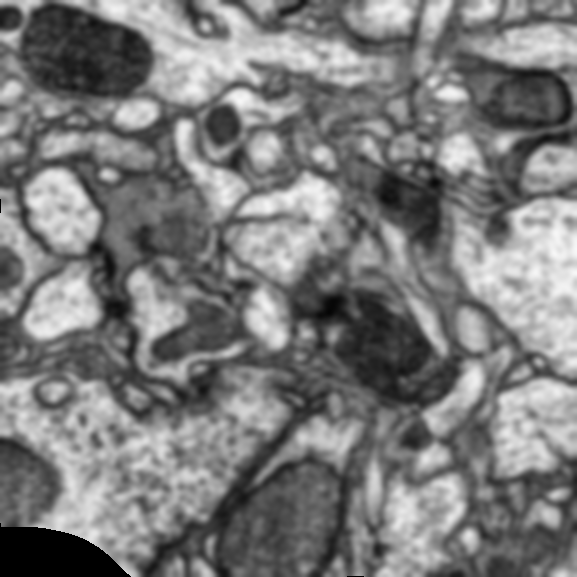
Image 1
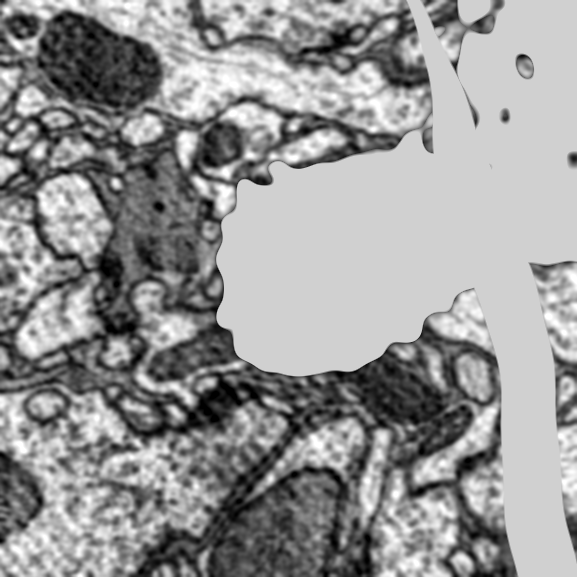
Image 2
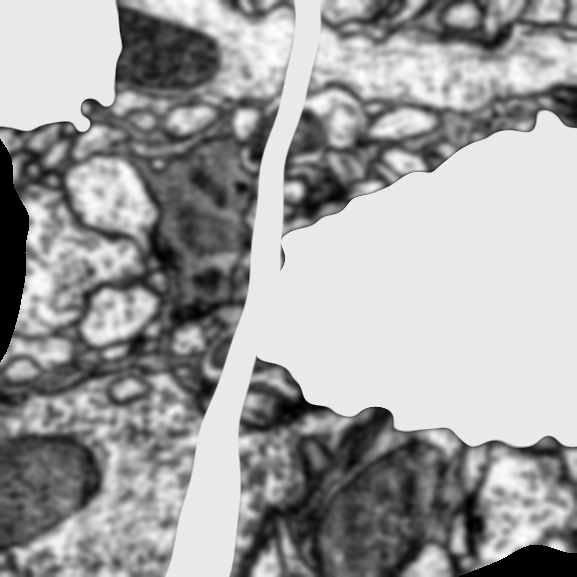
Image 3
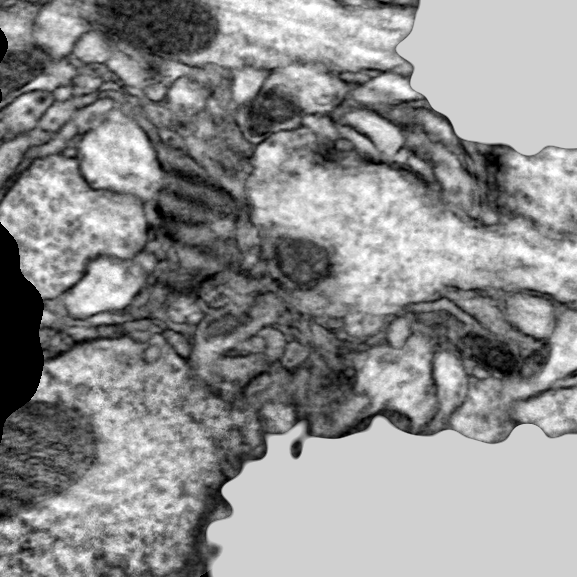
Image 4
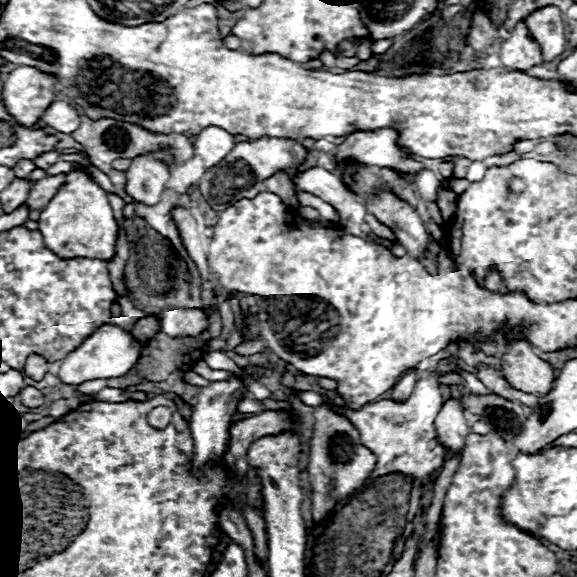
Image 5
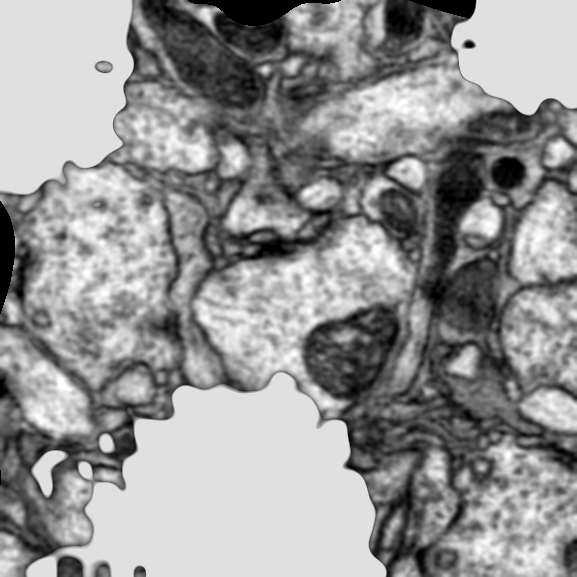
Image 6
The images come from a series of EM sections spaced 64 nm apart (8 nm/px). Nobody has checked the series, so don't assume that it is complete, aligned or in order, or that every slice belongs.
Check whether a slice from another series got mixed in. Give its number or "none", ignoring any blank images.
none

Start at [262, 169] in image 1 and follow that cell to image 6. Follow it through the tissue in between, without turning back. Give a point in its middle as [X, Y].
[234, 161]

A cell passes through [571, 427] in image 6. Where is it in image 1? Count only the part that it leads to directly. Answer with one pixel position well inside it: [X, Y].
[67, 303]

